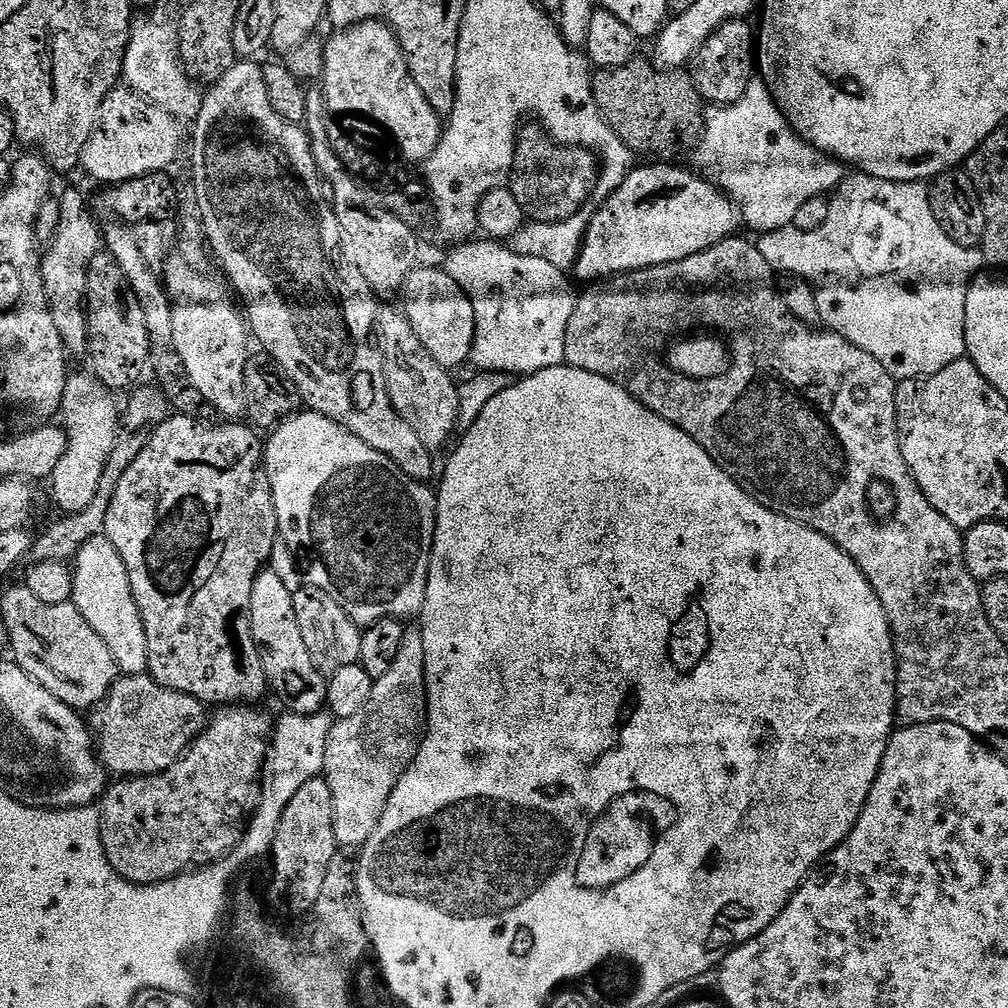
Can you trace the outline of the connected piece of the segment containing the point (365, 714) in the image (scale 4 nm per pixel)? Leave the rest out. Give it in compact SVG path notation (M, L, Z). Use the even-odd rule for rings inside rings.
M409 631L404 641L408 644L408 656L406 656L404 668L400 664L394 672L386 670L386 674L375 677L366 706L362 706L362 710L358 710L358 714L350 718L336 720L328 735L322 776L330 786L334 810L334 834L337 845L341 849L356 850L368 841L374 826L378 824L384 813L384 807L394 786L403 778L405 770L411 766L417 752L420 751L422 733L426 727L425 654L422 650L419 631Z

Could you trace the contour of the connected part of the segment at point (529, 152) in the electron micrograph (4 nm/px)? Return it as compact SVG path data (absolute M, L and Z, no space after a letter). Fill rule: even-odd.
M556 142L548 144L517 143L516 156L512 159L510 187L514 198L518 198L518 206L522 206L525 217L537 224L560 224L571 216L578 215L587 202L588 195L598 186L598 160L591 151L578 147L561 146Z

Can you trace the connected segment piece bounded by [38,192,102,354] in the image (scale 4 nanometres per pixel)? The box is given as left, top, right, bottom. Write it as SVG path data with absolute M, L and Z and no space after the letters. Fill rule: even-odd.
M72 192L60 204L60 221L56 224L56 237L48 244L48 249L43 249L39 257L40 277L44 283L44 293L48 299L48 309L54 318L54 326L58 326L58 334L62 338L65 349L69 353L88 351L88 313L86 311L86 293L88 290L88 267L102 248L102 232L96 229L96 222L92 218L92 212L84 201L80 192Z

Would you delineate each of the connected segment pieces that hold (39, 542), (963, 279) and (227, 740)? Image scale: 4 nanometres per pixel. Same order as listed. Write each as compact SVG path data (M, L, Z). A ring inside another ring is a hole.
M119 429L118 435L115 437L112 445L112 453L108 456L106 462L106 470L102 474L102 482L98 482L98 494L94 494L94 498L90 501L90 506L86 506L84 512L73 512L71 514L61 515L61 520L56 520L44 533L35 537L35 544L29 550L26 557L29 565L40 564L44 561L51 561L54 554L52 548L64 548L64 552L68 558L75 557L79 548L84 545L90 538L101 535L104 531L104 523L106 522L106 514L110 502L114 498L114 490L118 486L118 482L122 478L122 474L130 466L130 462L134 462L134 458L138 458L138 454L144 449L144 445L148 442L149 433L131 432L130 429Z
M863 174L856 175L857 176L849 175L847 179L845 179L843 183L841 183L840 187L836 189L834 195L831 197L830 200L830 215L826 218L826 222L822 222L822 226L818 226L816 230L810 230L809 232L803 232L802 230L798 230L797 228L789 226L786 228L779 228L779 230L776 232L763 233L763 235L761 235L758 240L758 247L760 249L760 253L762 254L762 258L766 258L766 262L768 263L768 265L770 265L772 269L774 269L777 273L800 276L804 280L807 280L808 283L816 289L818 314L820 315L823 327L825 329L831 330L833 333L836 333L842 338L846 338L854 346L858 346L862 350L866 350L866 354L870 354L871 356L873 356L875 360L880 363L883 368L888 371L888 373L891 374L893 380L897 382L903 382L905 380L914 380L926 376L933 376L934 374L938 374L938 370L942 370L946 366L950 366L950 362L965 359L966 353L968 351L968 347L966 346L966 338L964 337L966 294L968 293L968 286L971 281L974 280L975 276L983 269L981 267L985 267L986 261L983 255L983 251L981 249L978 249L977 247L976 249L974 249L962 246L958 244L952 237L948 236L947 232L949 231L943 225L940 225L940 223L937 222L936 215L934 215L932 212L932 207L929 204L928 189L921 181L912 181L910 183L904 183L894 182L893 180L878 179L874 178L873 176L865 176Z
M228 706L216 716L216 721L211 721L210 727L203 734L196 737L190 745L190 750L172 761L169 768L163 772L156 773L155 776L142 776L139 778L120 778L117 784L114 783L105 791L98 801L98 811L100 813L100 841L104 847L106 858L110 866L119 872L124 879L131 884L157 884L163 880L171 880L173 876L179 876L181 872L187 872L197 863L196 856L204 855L205 861L212 862L217 858L228 854L228 851L235 849L242 835L241 825L236 825L240 819L251 817L256 810L256 805L260 802L262 795L262 777L266 772L266 761L270 755L270 740L274 731L273 717L268 717L266 713L259 712L261 709L256 706Z

